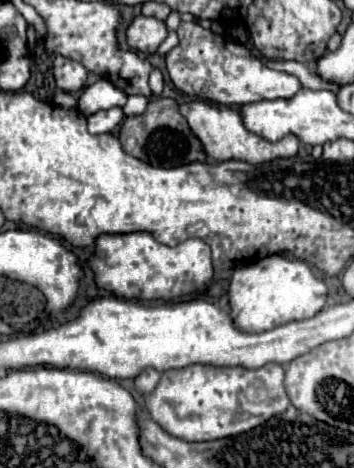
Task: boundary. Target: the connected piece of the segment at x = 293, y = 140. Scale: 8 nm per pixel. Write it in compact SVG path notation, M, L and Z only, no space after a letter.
M192 100L188 104L182 104L180 112L182 112L182 116L186 116L192 132L200 138L206 154L218 162L242 160L242 162L250 162L250 164L262 164L262 162L274 160L274 158L292 158L298 152L300 140L294 134L286 134L278 142L268 142L262 136L246 130L240 110L236 110L236 108L214 106L204 100Z

